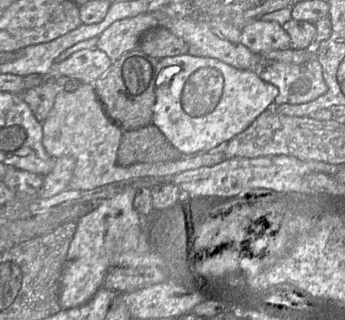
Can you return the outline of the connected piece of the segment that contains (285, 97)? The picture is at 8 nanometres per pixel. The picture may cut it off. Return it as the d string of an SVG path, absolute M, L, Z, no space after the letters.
M314 56L302 64L268 62L261 65L259 61L258 76L278 88L274 100L277 106L308 103L327 91L322 67Z

